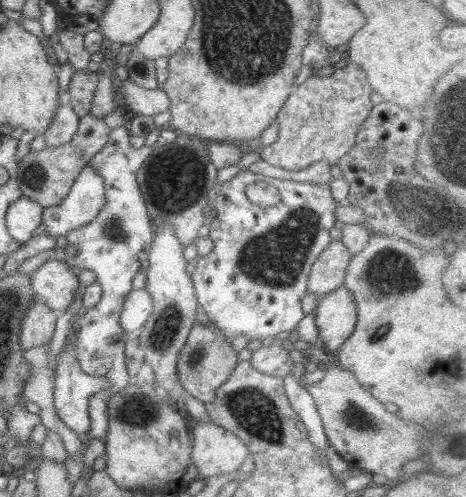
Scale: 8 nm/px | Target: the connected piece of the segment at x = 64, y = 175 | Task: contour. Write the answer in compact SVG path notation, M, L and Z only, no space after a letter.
M91 114L80 117L78 125L79 130L67 144L47 146L39 152L29 151L18 162L17 180L22 194L38 202L44 209L59 206L84 166L107 144L109 132L112 131L103 119L95 118Z

